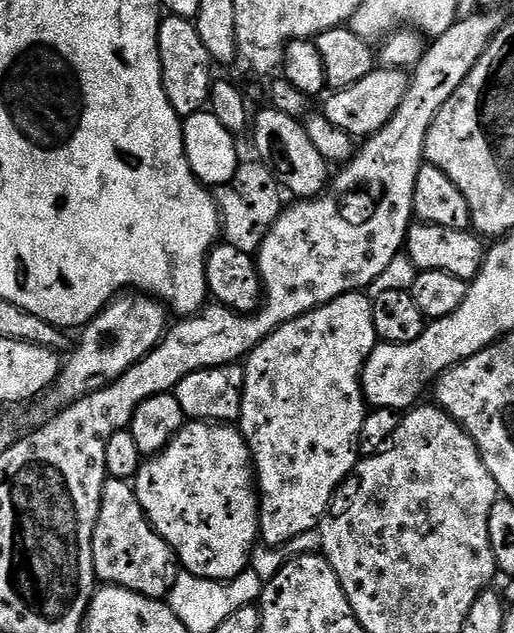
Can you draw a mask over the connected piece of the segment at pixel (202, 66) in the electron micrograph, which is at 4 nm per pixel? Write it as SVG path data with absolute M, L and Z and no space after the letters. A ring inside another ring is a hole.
M164 16L159 22L157 43L161 59L161 79L173 111L177 111L180 119L204 112L211 100L213 62L209 51L205 51L205 43L201 43L201 35L197 35L194 20L190 17Z

